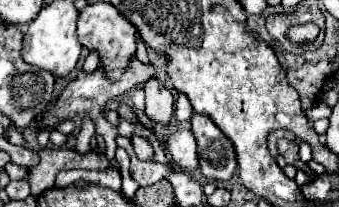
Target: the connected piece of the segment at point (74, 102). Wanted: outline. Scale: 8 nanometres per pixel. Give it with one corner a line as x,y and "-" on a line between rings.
132,59
132,67
124,73
124,79
120,79
120,83
108,83
108,79
104,79
104,71
100,71
100,69
96,69
96,71
90,73
90,75
84,73
84,71
80,71
78,77
64,87
64,93
56,99
56,105
42,115
42,119
38,121
38,127
36,127
36,129
38,129
38,131
42,131
42,129
54,129
58,123
62,123
62,121
66,121
66,119
72,119
72,117
88,117
88,119
92,119
92,123
94,123
94,127
96,127
96,133
100,133
100,135
104,137
104,141
106,141
106,153
108,153
110,159
114,157
114,151
116,151
116,147
118,147
118,145
116,145
116,137
118,137
118,135
132,137
132,133
138,133
140,136
148,136
151,145
154,147
155,155
153,161
170,165
172,168
160,141
148,127
144,127
142,123
132,123
132,121
124,121
124,119
120,119
118,125
112,125
112,123
104,117
104,105
106,105
110,99
114,99
114,97
118,97
118,95
134,89
136,85
144,83
144,79
152,77
154,71
156,71
154,65
144,65
144,63
140,63
138,59

